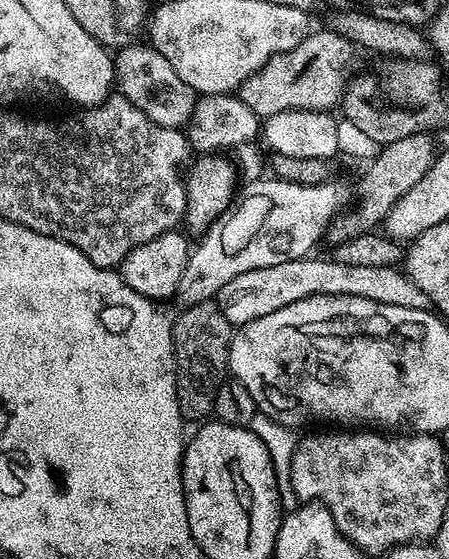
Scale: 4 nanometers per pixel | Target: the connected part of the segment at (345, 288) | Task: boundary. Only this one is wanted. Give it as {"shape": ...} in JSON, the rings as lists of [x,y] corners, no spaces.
{"shape":[[[336,257],[314,258],[284,261],[280,265],[254,269],[233,277],[217,293],[218,308],[231,325],[240,328],[260,317],[268,317],[268,313],[276,313],[276,309],[284,309],[284,305],[292,305],[292,301],[313,295],[351,295],[368,301],[380,301],[384,305],[404,305],[404,309],[421,311],[431,306],[430,298],[397,266],[344,265]]]}

